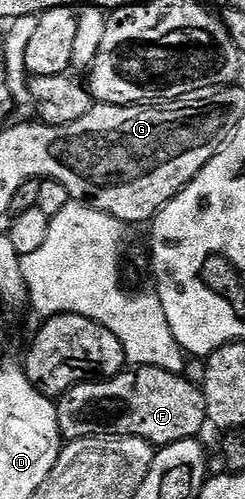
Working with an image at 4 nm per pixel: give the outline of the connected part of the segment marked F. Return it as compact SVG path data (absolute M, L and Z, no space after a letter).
M147 365L117 373L107 381L86 381L83 385L72 387L68 393L63 393L57 398L56 404L63 442L85 437L139 437L155 447L161 447L197 438L198 432L208 425L206 400L195 382L193 385L182 373L169 373Z

